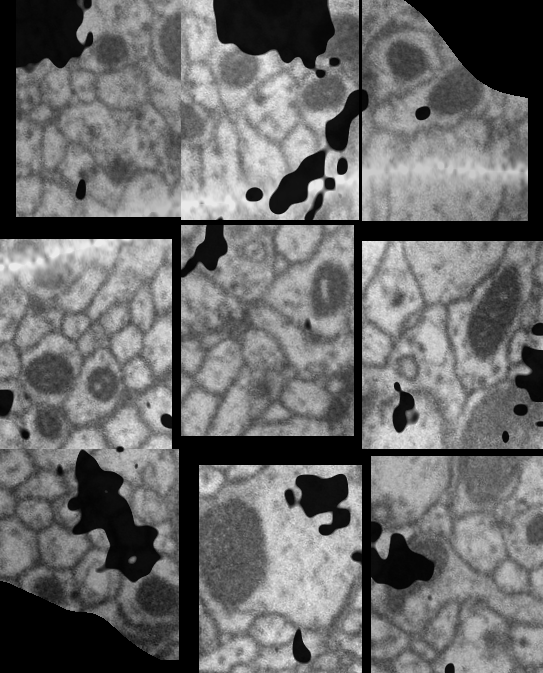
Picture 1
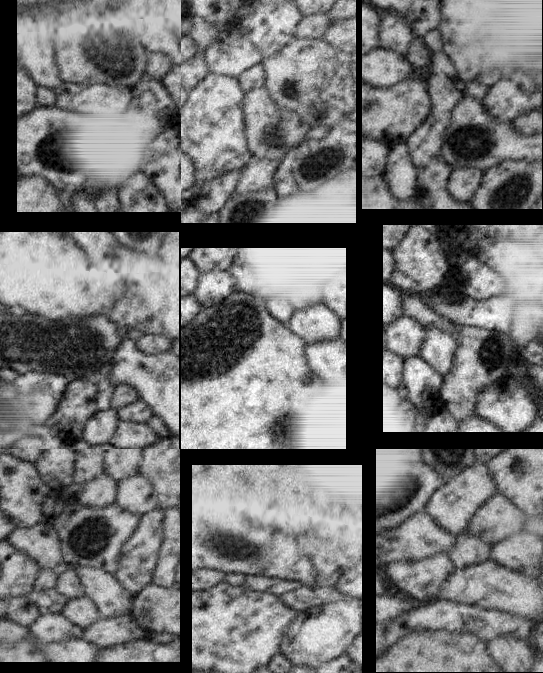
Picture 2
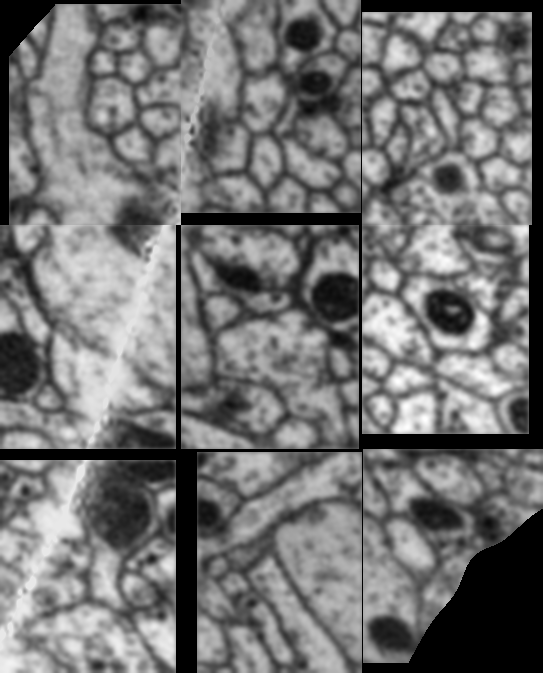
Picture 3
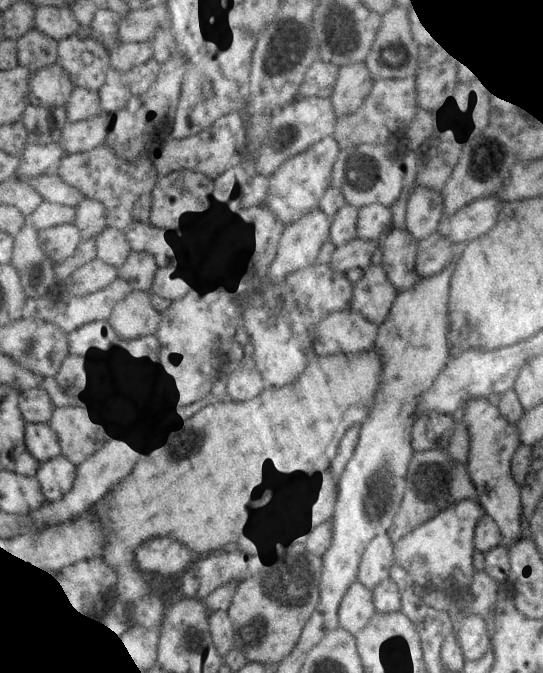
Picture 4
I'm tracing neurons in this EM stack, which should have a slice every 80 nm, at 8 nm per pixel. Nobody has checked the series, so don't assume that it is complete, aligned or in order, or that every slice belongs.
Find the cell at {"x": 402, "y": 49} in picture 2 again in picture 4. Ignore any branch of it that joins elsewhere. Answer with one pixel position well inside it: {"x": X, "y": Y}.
{"x": 134, "y": 316}

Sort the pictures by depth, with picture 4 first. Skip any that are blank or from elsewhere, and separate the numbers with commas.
4, 3, 1, 2

